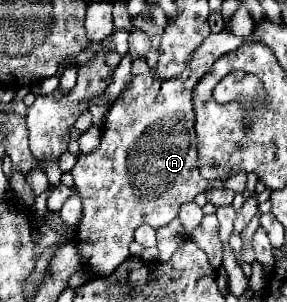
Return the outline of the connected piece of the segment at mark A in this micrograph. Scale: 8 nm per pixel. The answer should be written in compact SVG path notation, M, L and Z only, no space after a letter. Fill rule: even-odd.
M228 31L210 33L192 53L184 71L166 81L154 79L146 59L136 59L132 63L132 81L108 111L100 147L80 155L70 171L84 205L84 215L76 233L80 241L76 249L84 269L94 275L110 275L130 257L128 245L142 223L160 229L178 217L182 203L194 201L194 197L208 187L214 189L224 185L224 181L212 183L200 179L196 167L192 89L222 55L240 45L242 37Z

